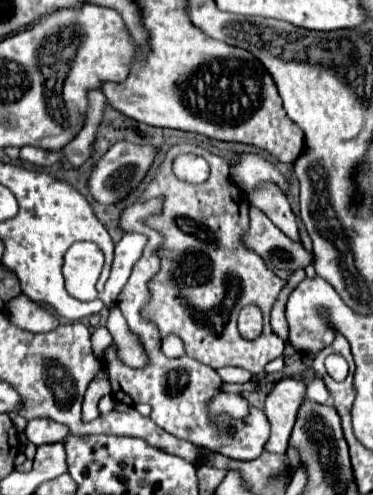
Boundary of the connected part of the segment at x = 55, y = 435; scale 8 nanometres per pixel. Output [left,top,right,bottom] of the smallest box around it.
[26,419,68,447]

